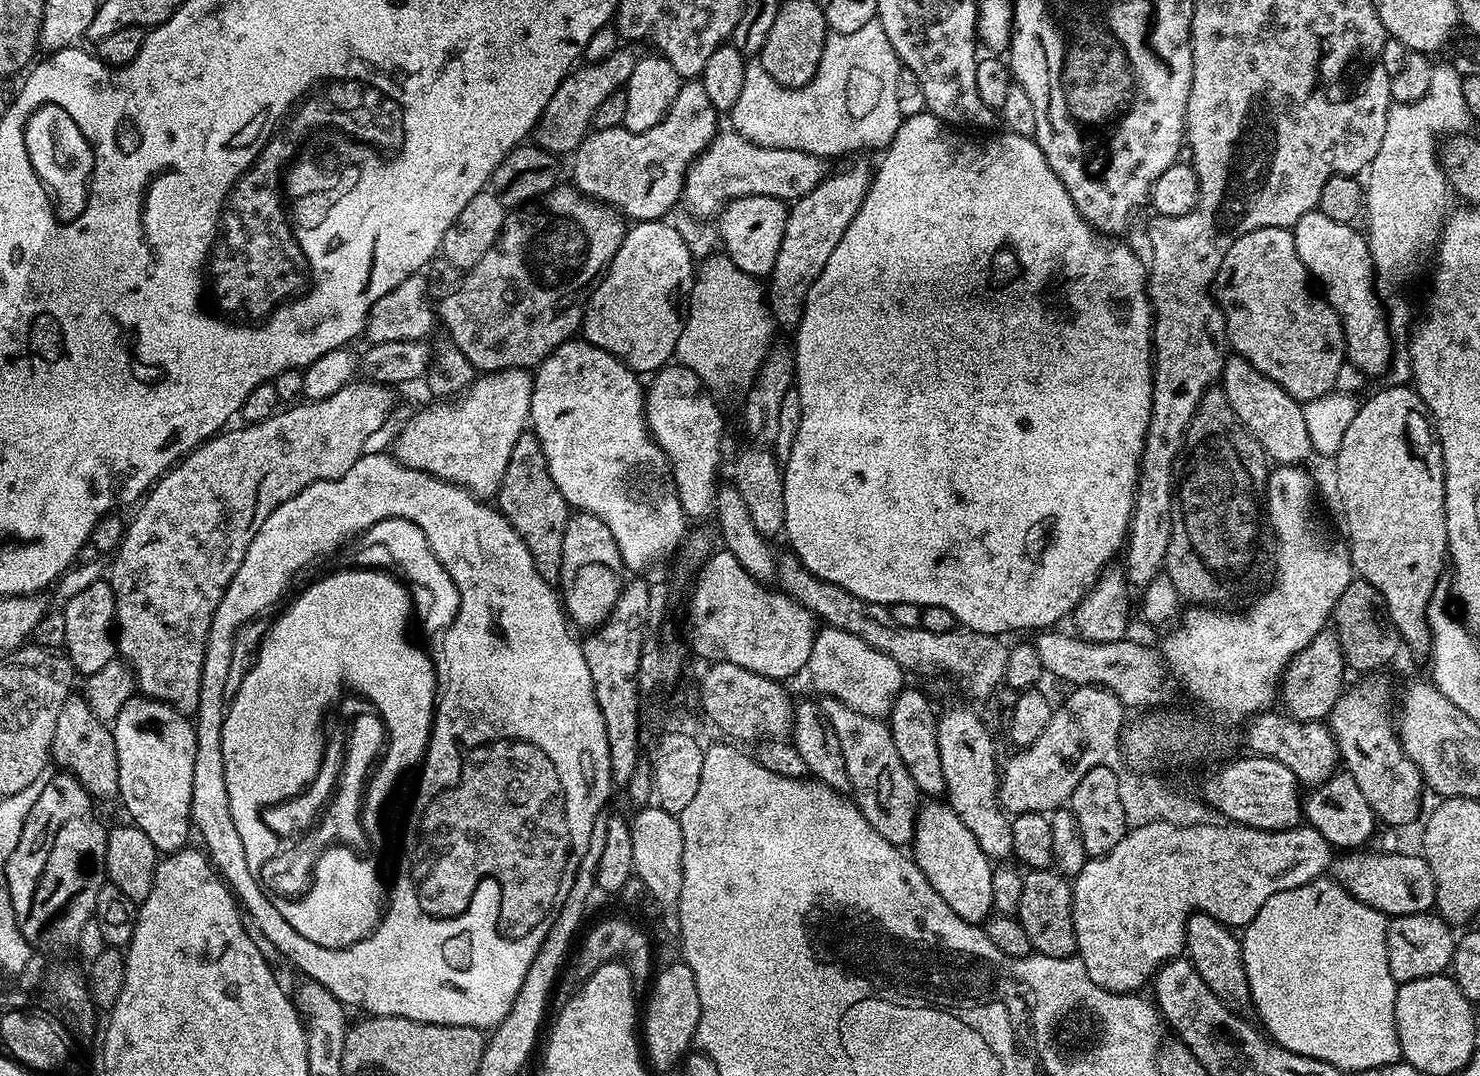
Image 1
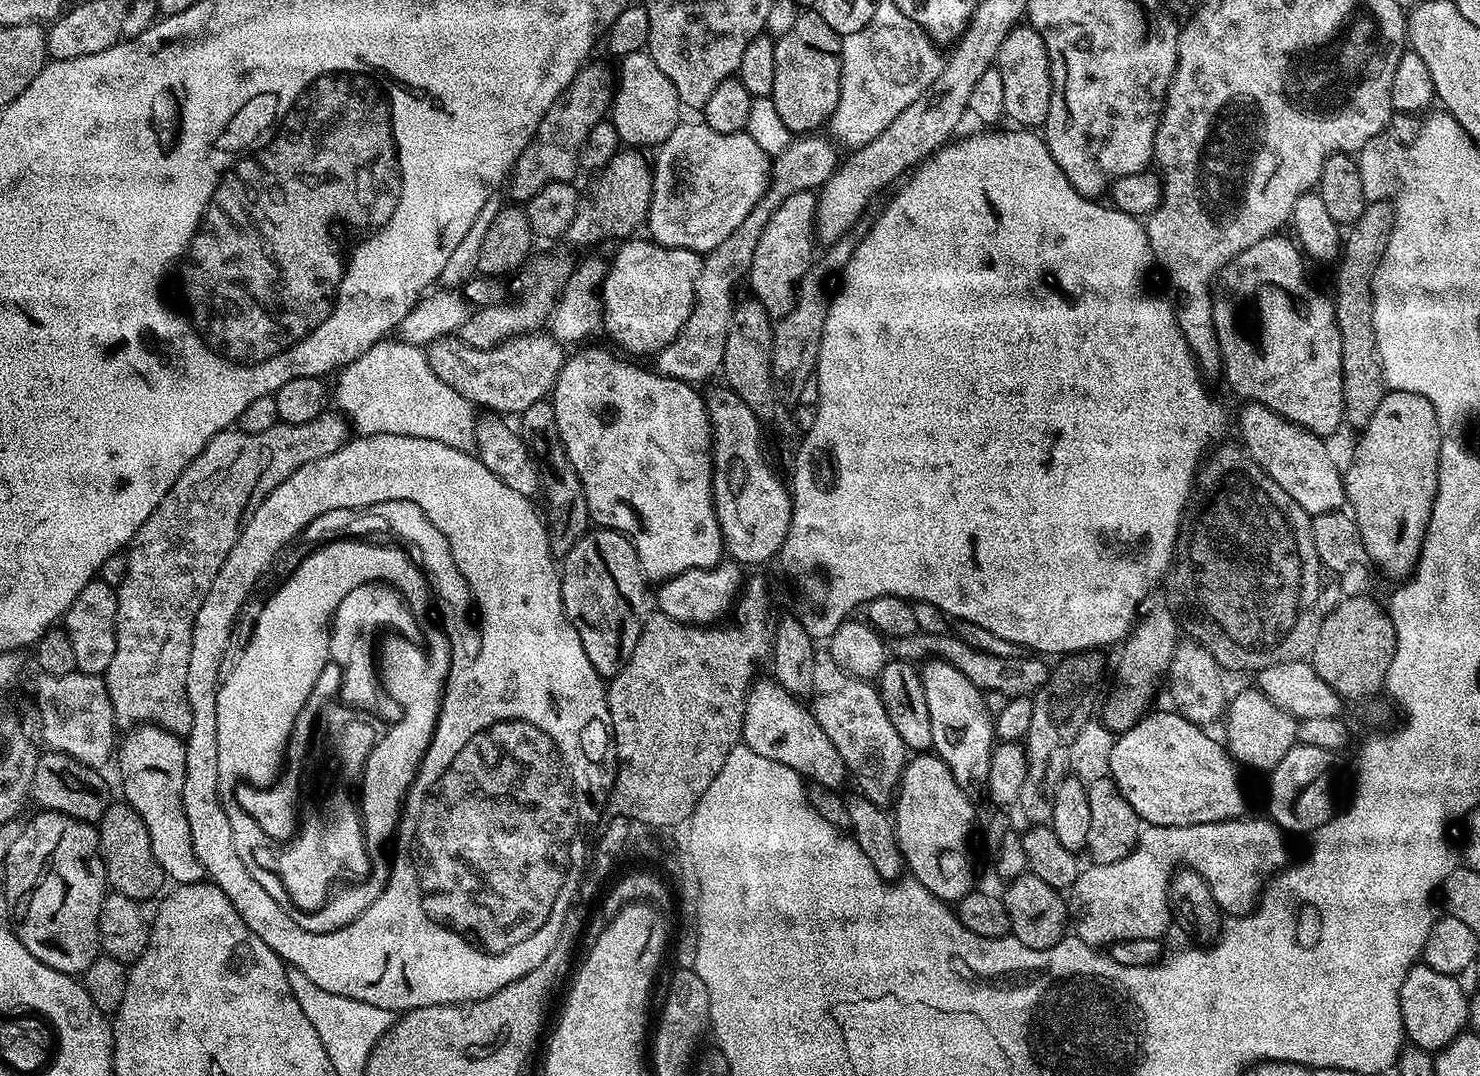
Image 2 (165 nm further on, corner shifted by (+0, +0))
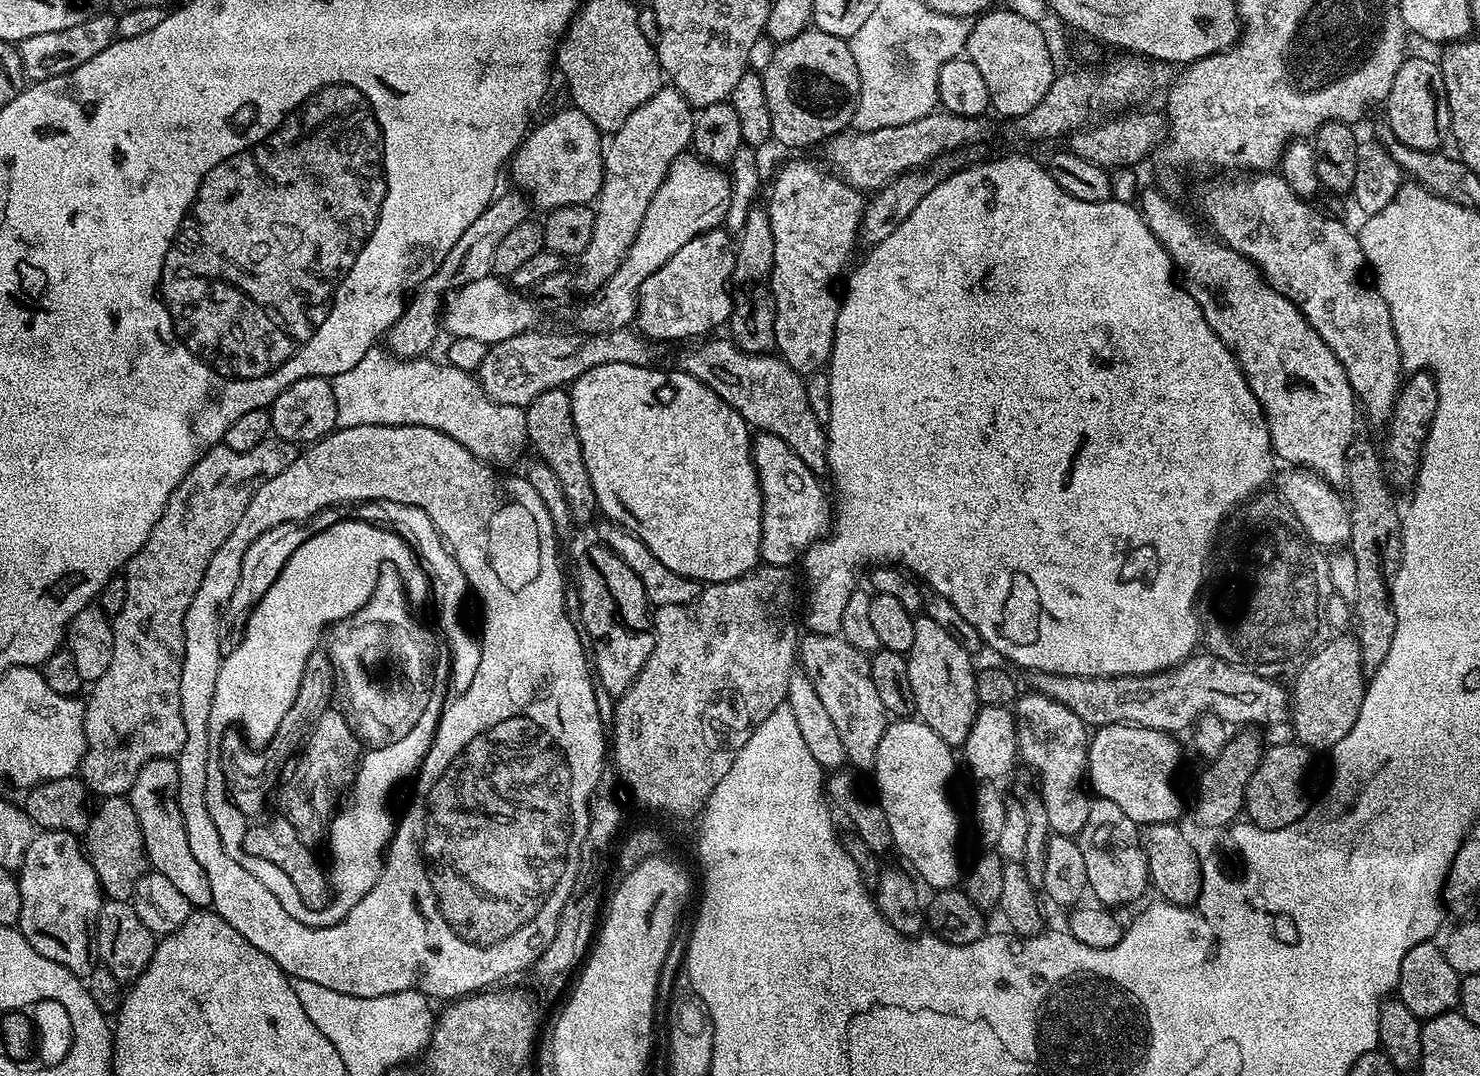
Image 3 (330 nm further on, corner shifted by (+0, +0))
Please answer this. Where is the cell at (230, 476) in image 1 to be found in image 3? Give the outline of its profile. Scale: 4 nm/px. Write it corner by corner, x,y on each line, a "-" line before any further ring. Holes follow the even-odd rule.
269,438
258,442
258,446
254,446
254,450
230,450
222,442
217,444
182,478
182,482
170,494
170,498
162,510
162,518
158,518
154,530
150,530
142,550
138,550
138,554
134,554
131,560
128,561
125,575
125,605
122,606
121,612
116,614
112,620
114,658
110,658
110,667
106,670
106,674
102,674
102,678
98,678
91,685
92,693
86,696
84,706
84,733
88,739
88,748
84,751
84,760
80,763
78,772
84,783
87,784
89,793
96,795
97,792
97,797
100,798
124,796
131,793
134,786
134,778
138,778
138,770
142,770
142,766
146,766
146,762
150,762
154,758
175,758
180,755
182,742
186,742
186,722
182,722
182,698
180,697
186,610
190,610
190,602
194,602
194,594
198,594
198,586
202,586
202,578
206,574
206,566
210,566
210,558
214,558
214,550
218,550
218,546
222,546
222,542
226,542
226,538
230,538
230,530
234,530
234,526
238,526
246,506
250,506
250,498
254,498
256,491
266,482
270,482
270,478
276,477
277,474
282,474
282,470
286,470
286,466
290,466
290,462
294,462
297,454
297,445
279,438

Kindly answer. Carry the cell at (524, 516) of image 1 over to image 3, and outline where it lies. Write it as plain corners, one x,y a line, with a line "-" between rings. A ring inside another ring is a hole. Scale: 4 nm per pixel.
551,388
526,405
525,414
527,443
536,447
535,455
544,460
557,475
566,503
573,514
577,525
588,524
592,515
597,515
596,495
590,482
590,474
586,470
586,462
582,458
582,446
578,442
578,434
572,417
572,397
564,388

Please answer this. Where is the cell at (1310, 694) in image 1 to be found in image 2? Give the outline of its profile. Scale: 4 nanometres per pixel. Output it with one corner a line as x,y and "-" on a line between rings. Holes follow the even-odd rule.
1249,686
1231,697
1224,716
1226,738
1224,744
1232,759
1243,767
1250,766
1262,772
1272,771
1297,741
1299,721
1261,695
1259,689

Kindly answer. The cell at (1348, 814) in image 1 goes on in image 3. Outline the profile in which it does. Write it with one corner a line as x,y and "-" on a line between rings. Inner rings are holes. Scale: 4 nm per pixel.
1299,742
1286,746
1271,746
1258,762
1258,770
1250,778
1244,791
1243,811
1247,819
1260,828
1278,830
1298,822
1308,811
1310,796
1304,793
1304,779
1308,776
1309,749

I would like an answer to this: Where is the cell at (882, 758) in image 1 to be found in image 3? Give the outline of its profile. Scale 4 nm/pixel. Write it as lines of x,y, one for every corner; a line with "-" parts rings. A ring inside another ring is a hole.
808,632
798,640
798,664
810,682
814,682
818,699
826,705
826,711
830,713
834,727
842,737
847,763
853,764
853,769
875,769
878,744
888,729
890,716
884,710
882,698
878,698
874,678
870,678
869,653
850,646
850,642
846,642
839,634
831,636

